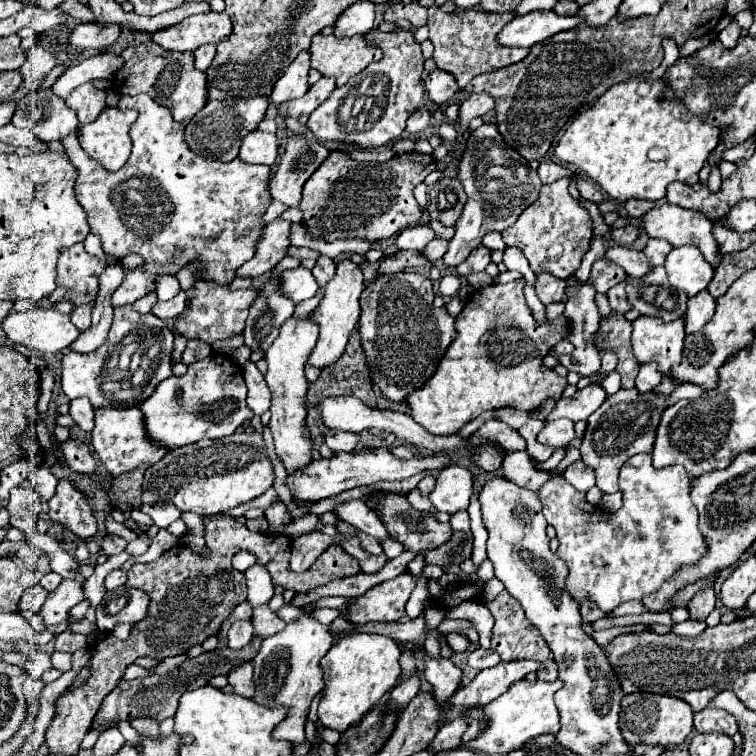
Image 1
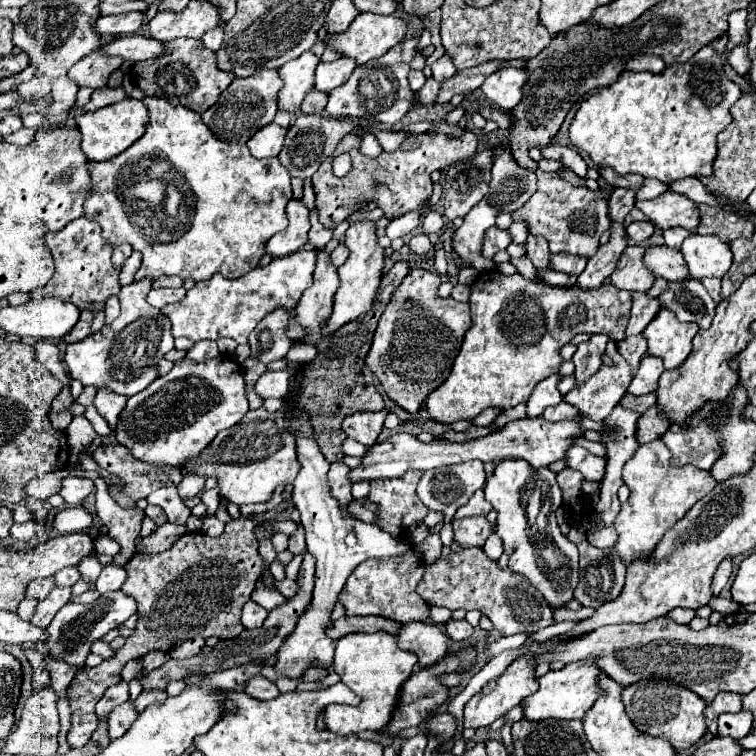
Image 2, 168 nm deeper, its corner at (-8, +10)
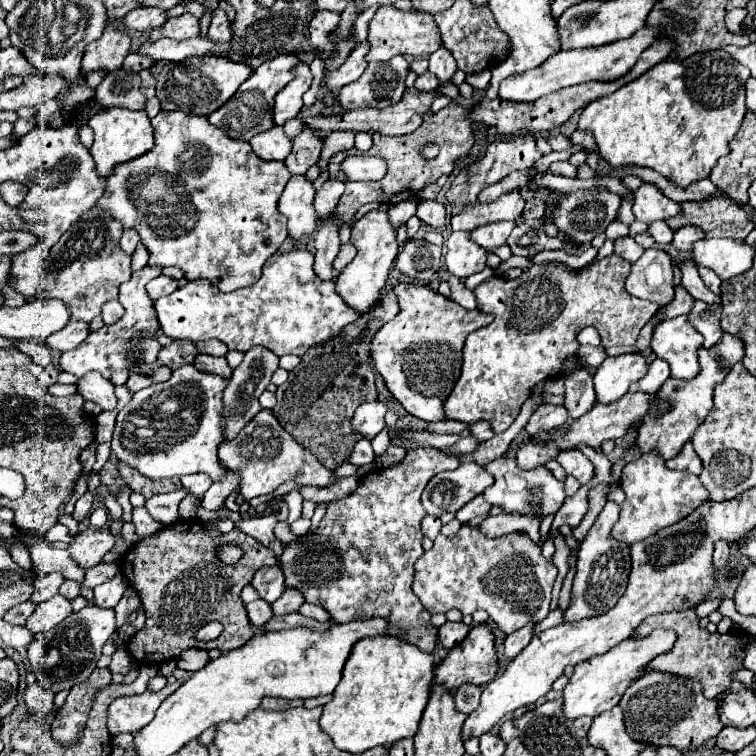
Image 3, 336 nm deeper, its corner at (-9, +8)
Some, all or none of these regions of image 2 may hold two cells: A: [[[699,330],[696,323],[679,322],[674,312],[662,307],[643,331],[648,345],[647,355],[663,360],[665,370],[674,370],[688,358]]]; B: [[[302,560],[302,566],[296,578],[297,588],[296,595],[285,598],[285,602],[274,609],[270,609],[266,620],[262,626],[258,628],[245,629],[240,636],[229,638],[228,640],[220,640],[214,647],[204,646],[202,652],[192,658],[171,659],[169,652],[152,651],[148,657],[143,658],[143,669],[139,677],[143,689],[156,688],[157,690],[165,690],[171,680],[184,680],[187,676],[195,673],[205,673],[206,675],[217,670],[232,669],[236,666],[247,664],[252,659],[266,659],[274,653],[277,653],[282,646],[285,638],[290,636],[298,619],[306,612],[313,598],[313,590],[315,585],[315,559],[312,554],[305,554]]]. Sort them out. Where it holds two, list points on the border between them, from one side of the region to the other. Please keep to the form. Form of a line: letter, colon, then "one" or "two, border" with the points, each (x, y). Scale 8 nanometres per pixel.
A: one
B: two, border (170, 659), (159, 667), (141, 675)

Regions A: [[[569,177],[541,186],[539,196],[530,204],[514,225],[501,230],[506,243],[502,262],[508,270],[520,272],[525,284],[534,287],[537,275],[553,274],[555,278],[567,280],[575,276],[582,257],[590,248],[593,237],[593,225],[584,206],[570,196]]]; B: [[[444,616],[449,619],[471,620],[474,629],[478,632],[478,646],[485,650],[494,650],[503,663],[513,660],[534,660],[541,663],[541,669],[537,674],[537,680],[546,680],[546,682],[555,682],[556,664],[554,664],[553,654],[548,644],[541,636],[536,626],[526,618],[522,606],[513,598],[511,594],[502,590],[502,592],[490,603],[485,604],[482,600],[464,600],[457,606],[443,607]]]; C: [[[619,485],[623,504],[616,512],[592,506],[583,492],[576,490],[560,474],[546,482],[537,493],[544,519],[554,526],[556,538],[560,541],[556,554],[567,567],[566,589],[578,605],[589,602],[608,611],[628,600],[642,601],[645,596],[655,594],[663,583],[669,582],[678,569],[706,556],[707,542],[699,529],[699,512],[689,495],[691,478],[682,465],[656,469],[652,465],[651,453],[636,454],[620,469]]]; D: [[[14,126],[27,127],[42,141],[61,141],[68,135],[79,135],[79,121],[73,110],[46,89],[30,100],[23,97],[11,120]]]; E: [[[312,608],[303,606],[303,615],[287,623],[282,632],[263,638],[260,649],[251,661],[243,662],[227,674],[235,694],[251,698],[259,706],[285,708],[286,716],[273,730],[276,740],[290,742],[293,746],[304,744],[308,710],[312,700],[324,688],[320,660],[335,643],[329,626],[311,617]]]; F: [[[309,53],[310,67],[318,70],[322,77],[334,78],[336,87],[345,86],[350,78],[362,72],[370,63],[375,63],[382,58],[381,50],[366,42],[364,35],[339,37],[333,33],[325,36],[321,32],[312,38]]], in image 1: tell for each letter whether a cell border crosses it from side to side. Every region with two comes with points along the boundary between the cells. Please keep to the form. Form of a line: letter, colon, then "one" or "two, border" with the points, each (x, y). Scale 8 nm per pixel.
A: two, border (506, 246), (516, 247), (525, 257), (529, 268), (536, 275)
B: two, border (486, 604), (494, 620), (490, 640), (491, 648)
C: one
D: one
E: two, border (251, 661), (254, 685), (252, 698)
F: one

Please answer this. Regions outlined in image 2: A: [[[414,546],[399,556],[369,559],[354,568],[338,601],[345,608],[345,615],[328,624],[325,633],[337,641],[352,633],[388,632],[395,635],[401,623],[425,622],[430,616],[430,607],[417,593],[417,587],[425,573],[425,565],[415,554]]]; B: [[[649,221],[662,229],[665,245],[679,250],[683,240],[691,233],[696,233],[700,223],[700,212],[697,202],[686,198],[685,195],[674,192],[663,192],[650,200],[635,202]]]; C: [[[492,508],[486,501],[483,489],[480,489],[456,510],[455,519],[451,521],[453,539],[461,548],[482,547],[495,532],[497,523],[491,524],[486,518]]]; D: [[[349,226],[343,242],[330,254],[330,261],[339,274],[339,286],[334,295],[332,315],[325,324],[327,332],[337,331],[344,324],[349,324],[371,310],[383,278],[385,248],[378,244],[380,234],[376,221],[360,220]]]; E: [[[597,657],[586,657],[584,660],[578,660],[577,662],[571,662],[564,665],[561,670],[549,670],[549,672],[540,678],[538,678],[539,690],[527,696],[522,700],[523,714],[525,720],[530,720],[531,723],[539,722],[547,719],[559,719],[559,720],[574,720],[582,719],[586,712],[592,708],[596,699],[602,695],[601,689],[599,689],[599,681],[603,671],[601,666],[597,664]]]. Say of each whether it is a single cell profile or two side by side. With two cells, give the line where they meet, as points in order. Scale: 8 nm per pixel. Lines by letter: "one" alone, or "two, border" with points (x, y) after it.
A: two, border (345, 615), (380, 615), (400, 623)
B: two, border (662, 230), (668, 227), (681, 226), (685, 227), (690, 233)
C: two, border (485, 517), (471, 515), (455, 519)
D: two, border (342, 243), (347, 248), (348, 255), (336, 268)
E: one

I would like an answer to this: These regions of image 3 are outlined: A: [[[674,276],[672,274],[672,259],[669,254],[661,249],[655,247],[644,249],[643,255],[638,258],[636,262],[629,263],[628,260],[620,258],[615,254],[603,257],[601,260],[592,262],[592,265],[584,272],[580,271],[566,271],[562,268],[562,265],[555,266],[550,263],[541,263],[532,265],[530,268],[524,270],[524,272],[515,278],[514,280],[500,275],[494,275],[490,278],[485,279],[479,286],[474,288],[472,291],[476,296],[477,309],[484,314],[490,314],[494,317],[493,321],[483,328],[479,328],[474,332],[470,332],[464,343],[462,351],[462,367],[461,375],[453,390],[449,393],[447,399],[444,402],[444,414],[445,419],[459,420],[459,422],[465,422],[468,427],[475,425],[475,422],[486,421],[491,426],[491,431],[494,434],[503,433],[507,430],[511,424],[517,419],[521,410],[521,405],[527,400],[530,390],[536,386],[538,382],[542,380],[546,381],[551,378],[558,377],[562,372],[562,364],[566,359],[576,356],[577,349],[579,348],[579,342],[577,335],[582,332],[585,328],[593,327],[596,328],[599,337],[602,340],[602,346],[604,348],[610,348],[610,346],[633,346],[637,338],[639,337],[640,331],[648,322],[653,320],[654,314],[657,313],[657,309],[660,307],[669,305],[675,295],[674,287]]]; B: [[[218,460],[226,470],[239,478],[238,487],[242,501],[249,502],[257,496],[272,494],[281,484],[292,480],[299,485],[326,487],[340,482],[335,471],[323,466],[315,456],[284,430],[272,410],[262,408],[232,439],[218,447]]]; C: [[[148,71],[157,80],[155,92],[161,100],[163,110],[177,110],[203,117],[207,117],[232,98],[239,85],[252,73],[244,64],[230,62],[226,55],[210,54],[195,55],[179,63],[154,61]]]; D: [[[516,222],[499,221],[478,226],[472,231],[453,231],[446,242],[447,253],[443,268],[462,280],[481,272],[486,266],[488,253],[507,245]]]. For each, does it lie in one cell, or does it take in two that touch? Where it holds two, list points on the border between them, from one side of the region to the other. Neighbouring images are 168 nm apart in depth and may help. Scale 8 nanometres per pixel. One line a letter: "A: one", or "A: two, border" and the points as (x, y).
A: two, border (632, 263), (624, 279), (623, 288), (641, 299), (656, 303), (659, 307)
B: one
C: one
D: two, border (471, 231), (470, 238), (488, 252)

